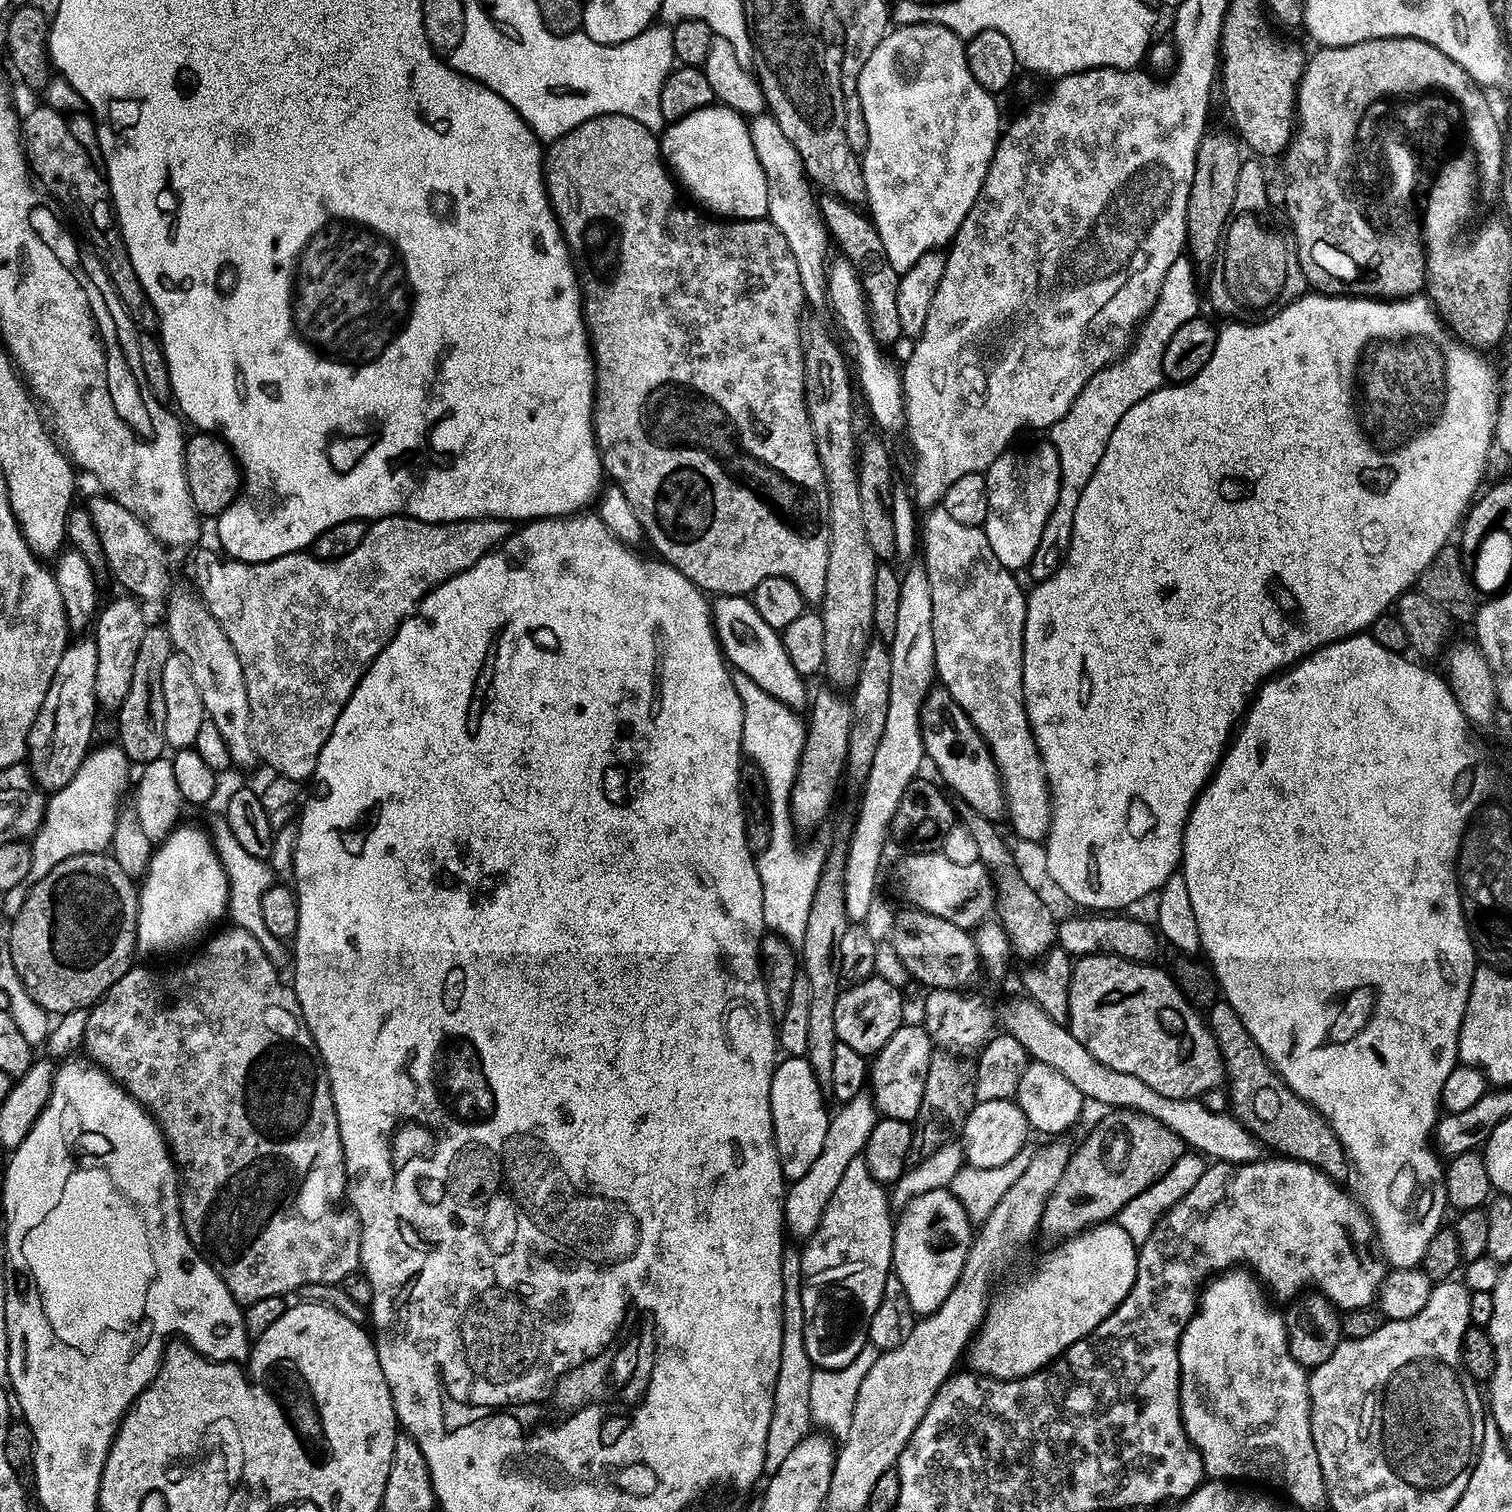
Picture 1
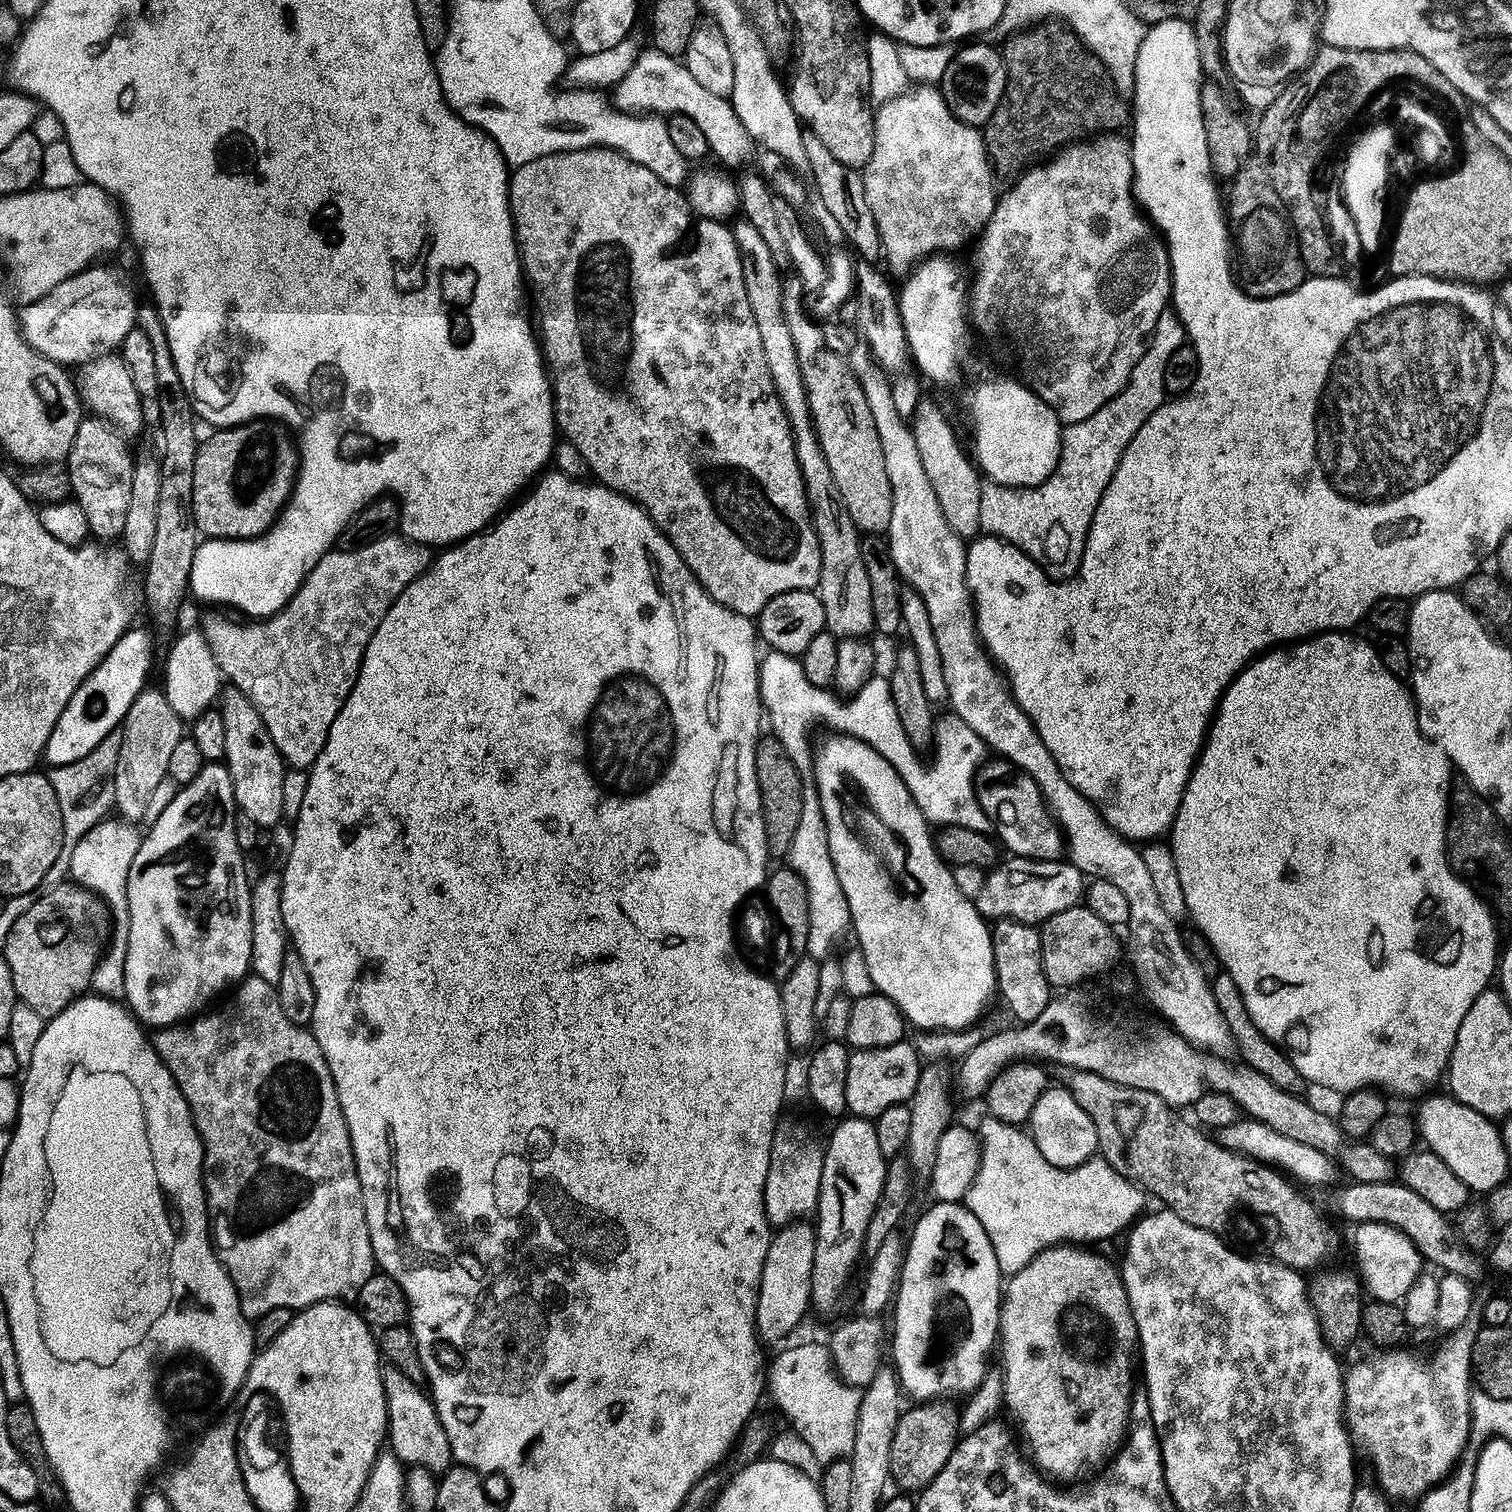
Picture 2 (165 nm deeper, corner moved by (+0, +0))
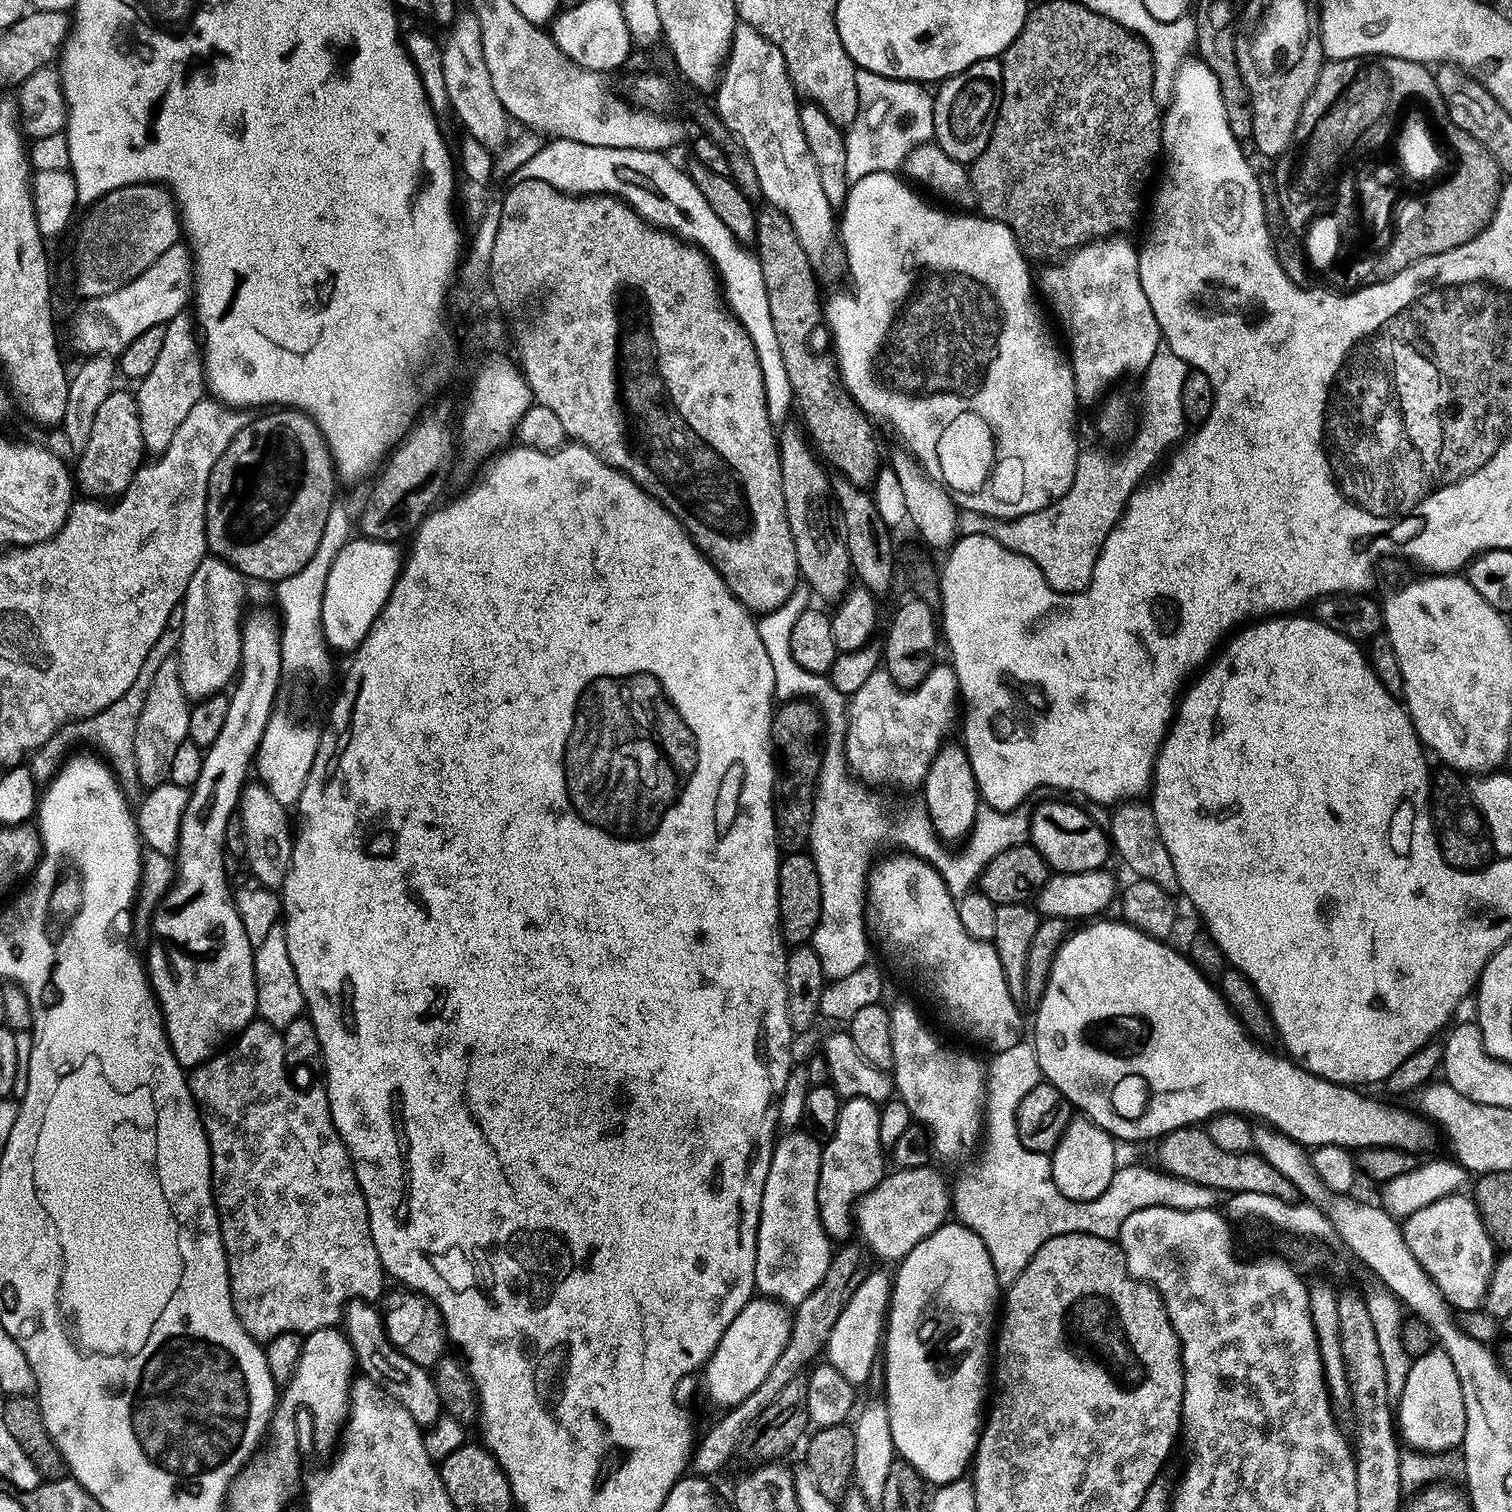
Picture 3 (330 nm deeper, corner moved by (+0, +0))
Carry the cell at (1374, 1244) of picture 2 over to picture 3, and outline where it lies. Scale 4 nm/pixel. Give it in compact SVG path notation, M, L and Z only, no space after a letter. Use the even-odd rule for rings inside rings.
M1464 1194L1440 1197L1410 1214L1403 1221L1402 1231L1410 1254L1453 1309L1472 1312L1485 1303L1498 1252L1484 1229L1475 1199L1467 1200Z

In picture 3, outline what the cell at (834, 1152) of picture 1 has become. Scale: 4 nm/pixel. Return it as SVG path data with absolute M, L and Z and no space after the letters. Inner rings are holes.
M767 1298L749 1300L746 1306L742 1306L742 1310L734 1318L734 1322L730 1322L726 1334L722 1334L714 1354L709 1356L707 1364L702 1369L704 1388L708 1391L709 1398L714 1403L721 1404L721 1409L724 1410L750 1398L750 1394L754 1394L754 1390L763 1382L766 1374L770 1374L774 1362L778 1362L778 1354L782 1354L782 1350L786 1350L786 1342L790 1338L791 1329L792 1316L785 1305L777 1304L776 1301Z

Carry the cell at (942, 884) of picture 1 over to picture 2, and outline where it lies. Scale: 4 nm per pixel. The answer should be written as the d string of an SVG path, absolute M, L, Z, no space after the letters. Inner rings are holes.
M1024 856L1008 858L1005 864L999 863L987 873L981 892L974 899L980 915L989 921L1016 920L1018 923L1039 926L1046 918L1060 913L1067 908L1077 907L1086 892L1086 877L1073 864L1059 860L1028 860Z

